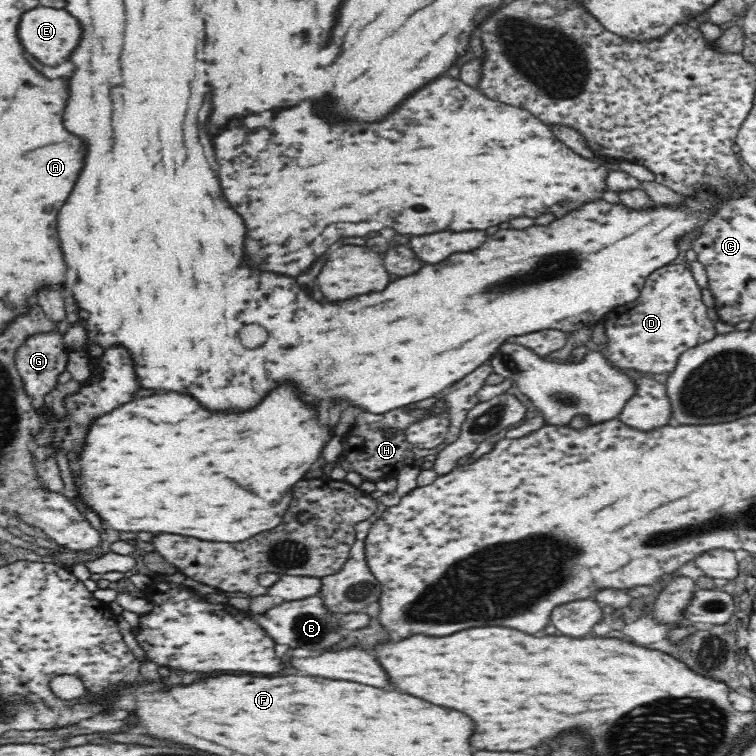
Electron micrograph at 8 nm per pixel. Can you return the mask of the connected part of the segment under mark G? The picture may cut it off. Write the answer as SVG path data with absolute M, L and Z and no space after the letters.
M56 328L48 333L37 333L28 336L27 340L14 352L16 369L22 377L25 395L32 400L32 408L45 407L47 392L56 388L58 374L66 370L69 360L68 354L68 348L64 343L64 335Z

